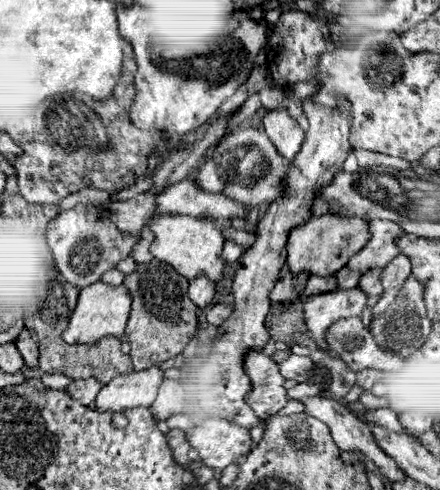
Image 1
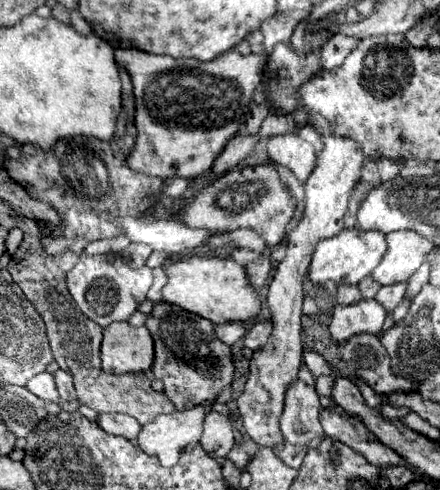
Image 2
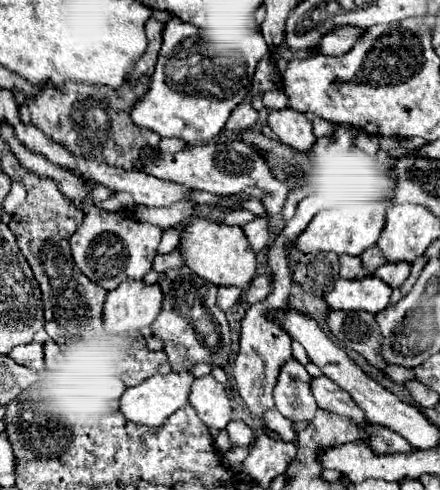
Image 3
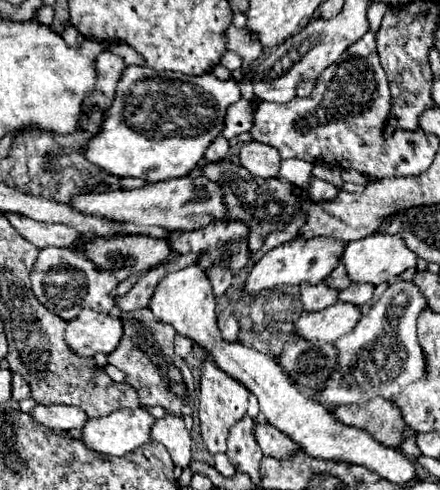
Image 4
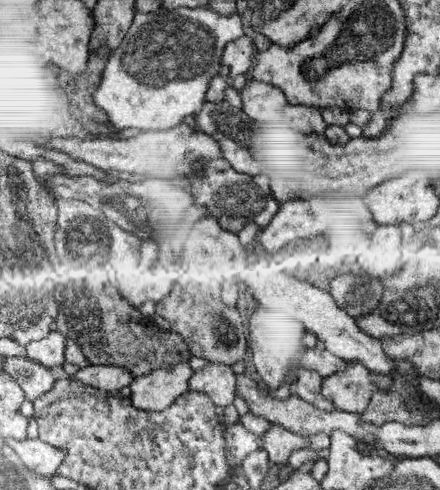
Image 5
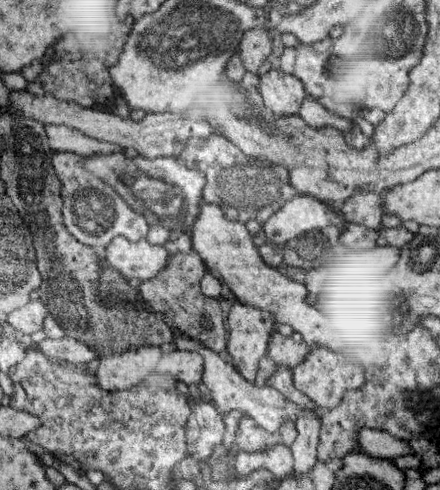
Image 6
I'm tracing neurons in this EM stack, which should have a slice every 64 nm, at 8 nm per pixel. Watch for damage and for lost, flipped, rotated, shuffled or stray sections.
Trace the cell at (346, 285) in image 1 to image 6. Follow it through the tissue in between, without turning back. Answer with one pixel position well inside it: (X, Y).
(366, 209)

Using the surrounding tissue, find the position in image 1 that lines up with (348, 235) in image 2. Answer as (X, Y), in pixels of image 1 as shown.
(323, 221)

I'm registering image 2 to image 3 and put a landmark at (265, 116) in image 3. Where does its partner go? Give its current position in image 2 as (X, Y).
(262, 141)

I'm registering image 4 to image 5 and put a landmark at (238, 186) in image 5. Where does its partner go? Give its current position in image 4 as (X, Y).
(222, 236)

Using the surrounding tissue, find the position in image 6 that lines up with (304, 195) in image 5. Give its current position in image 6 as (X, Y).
(315, 189)

